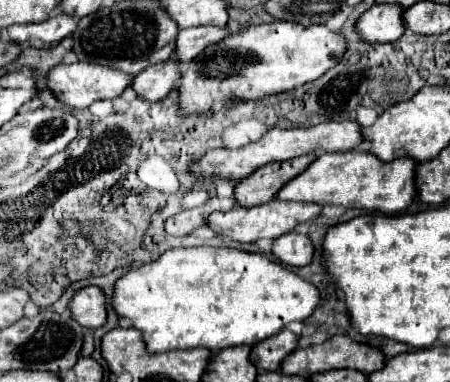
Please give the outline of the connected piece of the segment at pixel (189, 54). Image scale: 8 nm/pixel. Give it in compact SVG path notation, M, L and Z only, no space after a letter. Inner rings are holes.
M199 26L199 28L187 28L179 32L177 38L177 60L179 62L189 62L195 56L199 56L207 46L219 44L229 36L227 28L217 28L217 26Z

